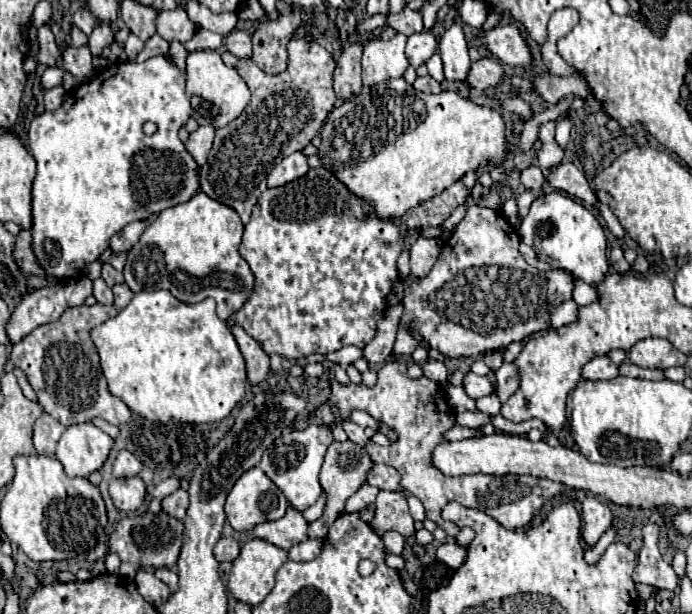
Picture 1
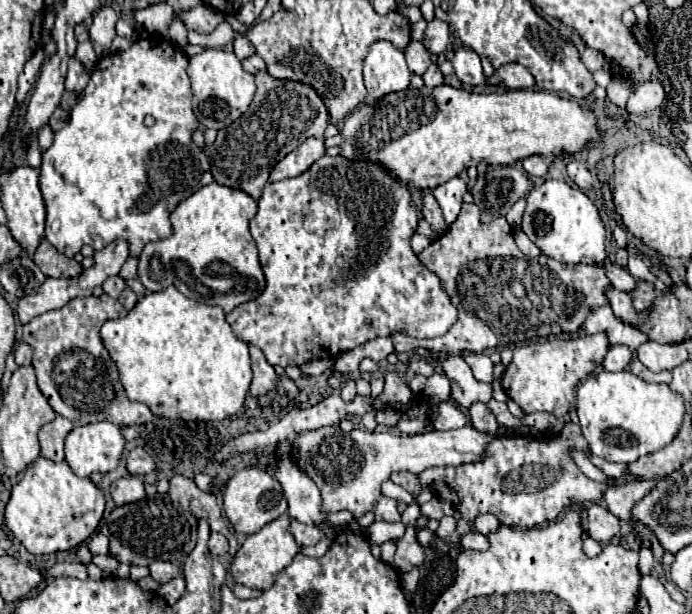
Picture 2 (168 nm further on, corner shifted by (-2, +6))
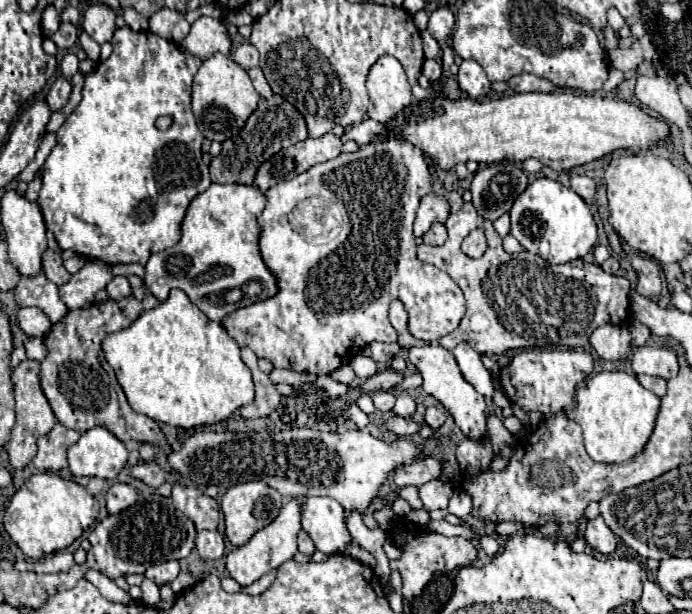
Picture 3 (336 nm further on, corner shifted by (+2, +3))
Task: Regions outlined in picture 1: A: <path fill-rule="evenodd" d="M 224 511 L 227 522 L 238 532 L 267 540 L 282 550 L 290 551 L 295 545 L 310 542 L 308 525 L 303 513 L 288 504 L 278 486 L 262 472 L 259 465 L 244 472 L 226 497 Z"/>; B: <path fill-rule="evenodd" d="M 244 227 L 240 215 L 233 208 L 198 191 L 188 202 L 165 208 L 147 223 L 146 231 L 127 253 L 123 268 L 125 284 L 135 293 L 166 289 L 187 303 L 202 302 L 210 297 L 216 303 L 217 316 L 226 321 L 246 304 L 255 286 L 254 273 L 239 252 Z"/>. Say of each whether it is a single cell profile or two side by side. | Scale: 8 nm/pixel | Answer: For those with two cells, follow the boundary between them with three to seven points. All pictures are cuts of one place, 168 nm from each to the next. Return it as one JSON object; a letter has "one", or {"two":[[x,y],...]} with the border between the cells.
{"A":{"two":[[289,505],[283,515],[277,519],[259,523],[250,534]]},"B":"one"}

